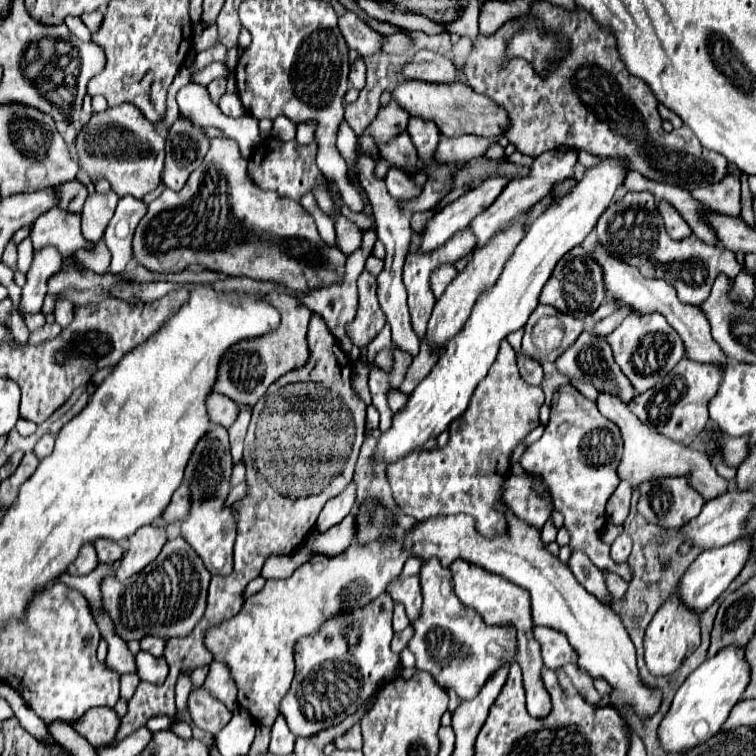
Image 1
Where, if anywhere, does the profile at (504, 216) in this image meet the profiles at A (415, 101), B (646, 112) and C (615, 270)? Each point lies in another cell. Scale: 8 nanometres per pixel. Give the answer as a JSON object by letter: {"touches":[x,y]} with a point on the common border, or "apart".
{"A":"apart","B":{"touches":[557,150]},"C":"apart"}

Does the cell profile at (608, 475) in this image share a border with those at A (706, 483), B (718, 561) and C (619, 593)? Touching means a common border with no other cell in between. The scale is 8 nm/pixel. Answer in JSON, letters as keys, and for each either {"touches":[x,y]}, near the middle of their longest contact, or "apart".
{"A":{"touches":[620,435]},"B":"apart","C":{"touches":[617,576]}}

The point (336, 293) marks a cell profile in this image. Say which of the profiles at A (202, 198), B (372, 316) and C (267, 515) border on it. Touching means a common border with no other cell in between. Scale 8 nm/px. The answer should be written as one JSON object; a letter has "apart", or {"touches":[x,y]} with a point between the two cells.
{"A":{"touches":[329,285]},"B":{"touches":[356,308]},"C":{"touches":[330,331]}}

